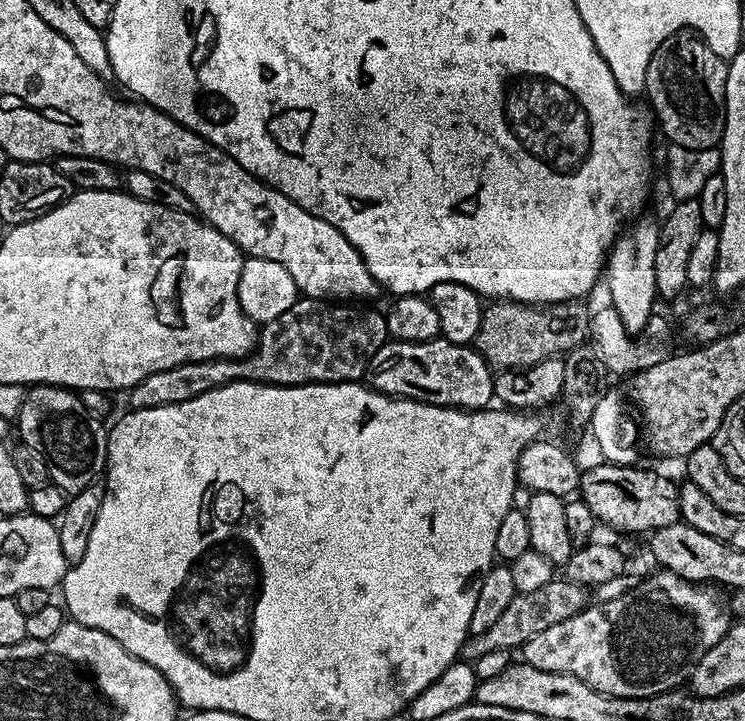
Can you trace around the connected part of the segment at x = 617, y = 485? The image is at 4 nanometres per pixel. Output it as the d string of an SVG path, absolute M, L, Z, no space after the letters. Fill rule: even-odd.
M599 463L581 471L578 492L601 525L646 534L681 521L680 492L676 482L658 476L652 470L642 470L640 466Z

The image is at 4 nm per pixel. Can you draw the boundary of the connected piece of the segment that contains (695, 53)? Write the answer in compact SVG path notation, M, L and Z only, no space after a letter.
M688 30L674 33L654 50L650 66L646 66L644 92L652 103L651 115L659 131L660 128L664 131L669 145L677 144L690 150L706 150L719 145L724 136L727 73L727 63L718 58L699 35Z

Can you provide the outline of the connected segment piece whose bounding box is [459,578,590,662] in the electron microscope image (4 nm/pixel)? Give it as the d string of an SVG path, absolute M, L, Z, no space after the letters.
M554 578L538 590L517 592L516 597L510 602L510 606L506 606L505 612L494 622L494 626L490 626L490 630L484 630L482 634L469 635L460 647L459 659L464 662L474 662L478 658L482 658L482 654L487 654L495 648L523 649L525 642L534 638L534 634L538 634L558 622L566 622L566 618L581 612L589 602L589 589L563 578Z

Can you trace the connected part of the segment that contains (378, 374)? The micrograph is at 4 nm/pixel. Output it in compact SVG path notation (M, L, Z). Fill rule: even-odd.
M443 338L430 342L402 342L389 339L370 358L366 383L384 396L399 396L401 400L417 400L443 408L484 410L493 403L494 372L475 347L455 344Z

